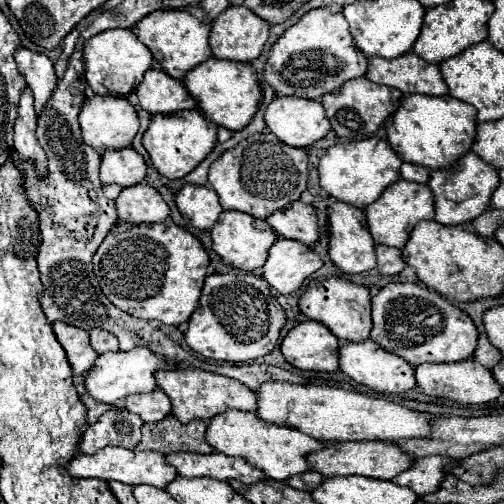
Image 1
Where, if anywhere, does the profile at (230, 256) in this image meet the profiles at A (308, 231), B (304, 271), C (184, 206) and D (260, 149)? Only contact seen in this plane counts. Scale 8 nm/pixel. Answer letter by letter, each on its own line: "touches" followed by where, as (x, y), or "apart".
A: touches (271, 228)
B: touches (268, 251)
C: touches (215, 220)
D: touches (245, 213)

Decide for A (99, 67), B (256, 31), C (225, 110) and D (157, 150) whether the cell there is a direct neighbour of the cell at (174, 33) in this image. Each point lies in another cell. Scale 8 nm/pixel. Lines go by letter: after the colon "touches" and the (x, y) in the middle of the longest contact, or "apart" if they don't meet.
A: touches (147, 48)
B: touches (208, 39)
C: touches (195, 66)
D: apart

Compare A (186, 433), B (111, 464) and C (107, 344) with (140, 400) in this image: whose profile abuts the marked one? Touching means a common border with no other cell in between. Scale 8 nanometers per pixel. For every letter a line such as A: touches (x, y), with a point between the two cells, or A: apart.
A: touches (159, 420)
B: apart
C: apart

